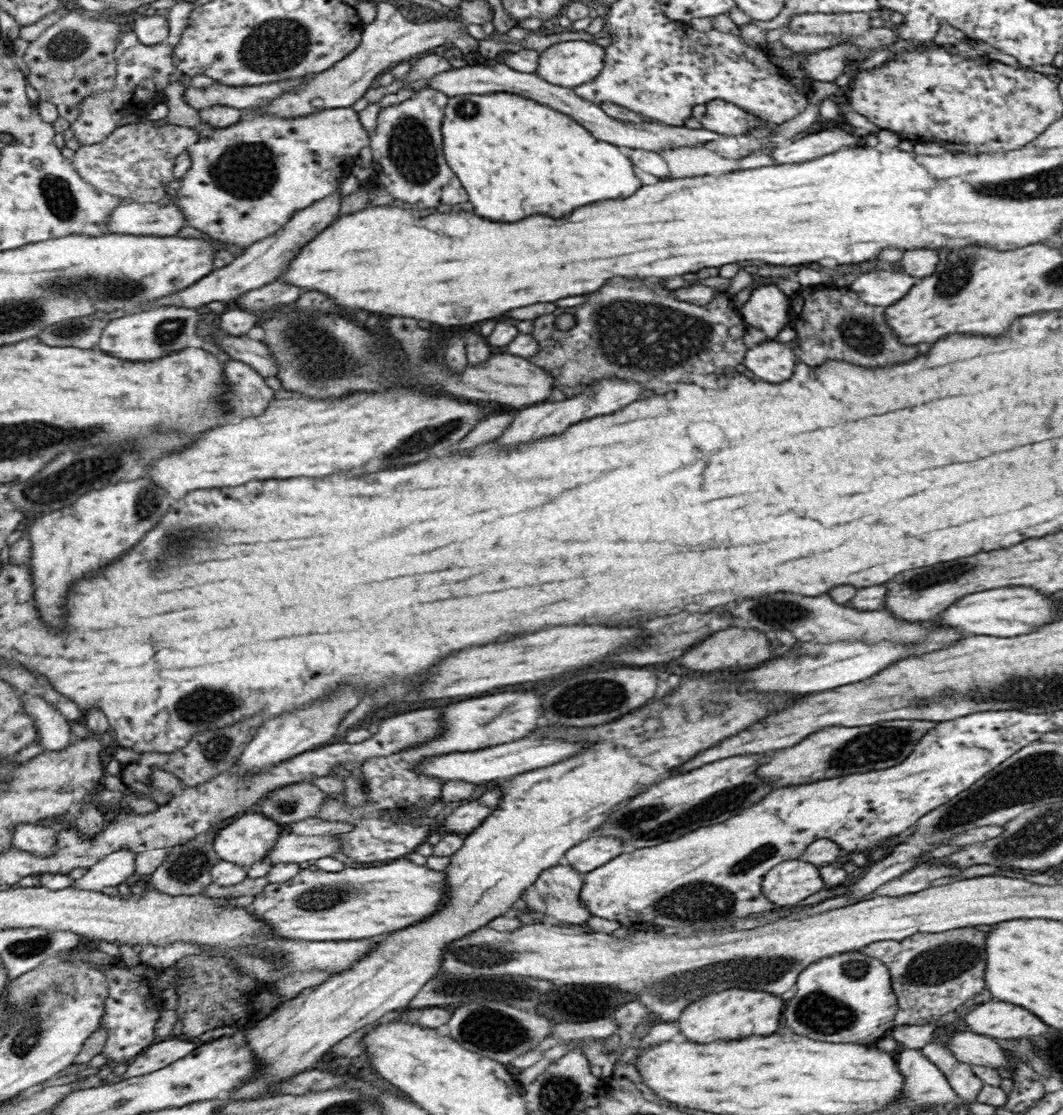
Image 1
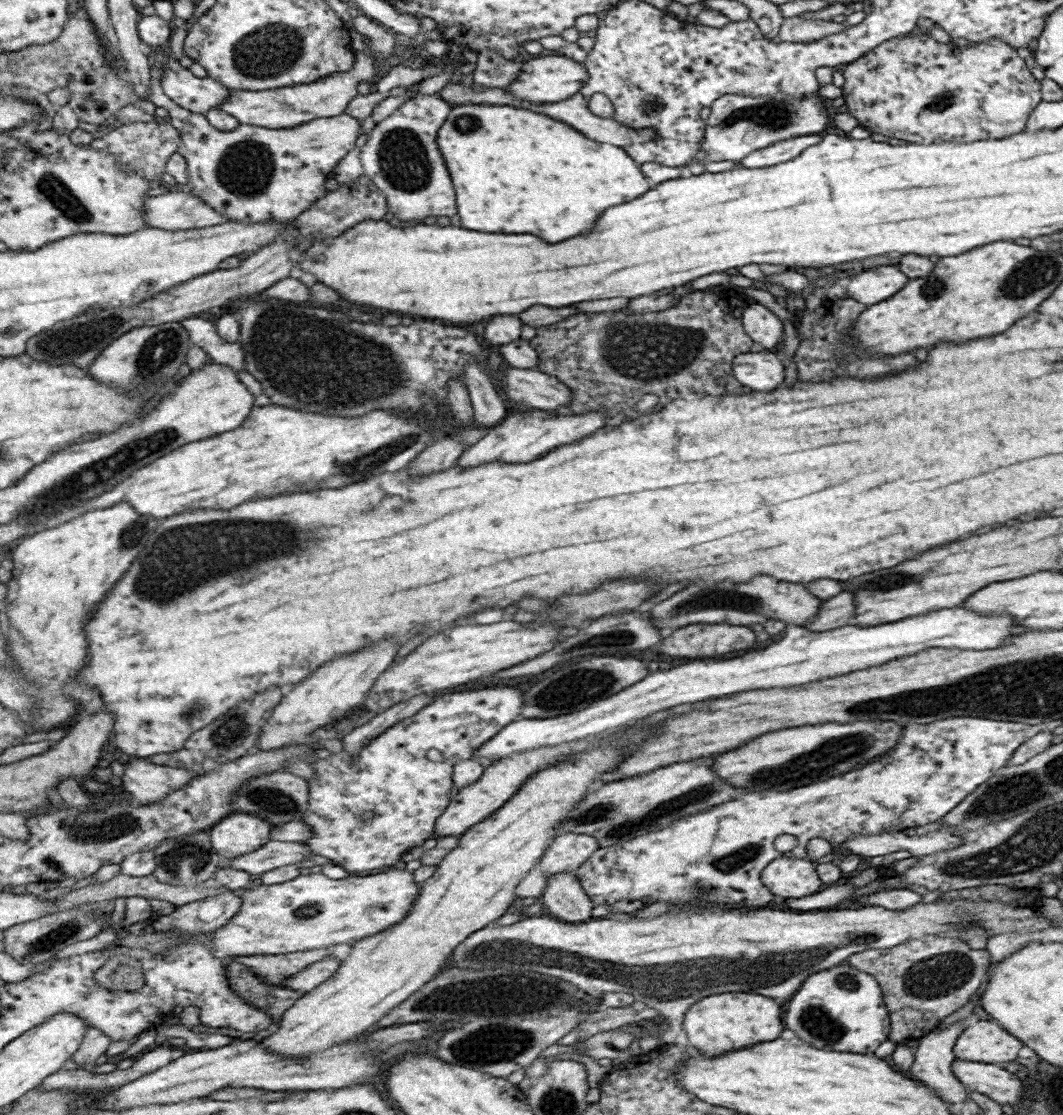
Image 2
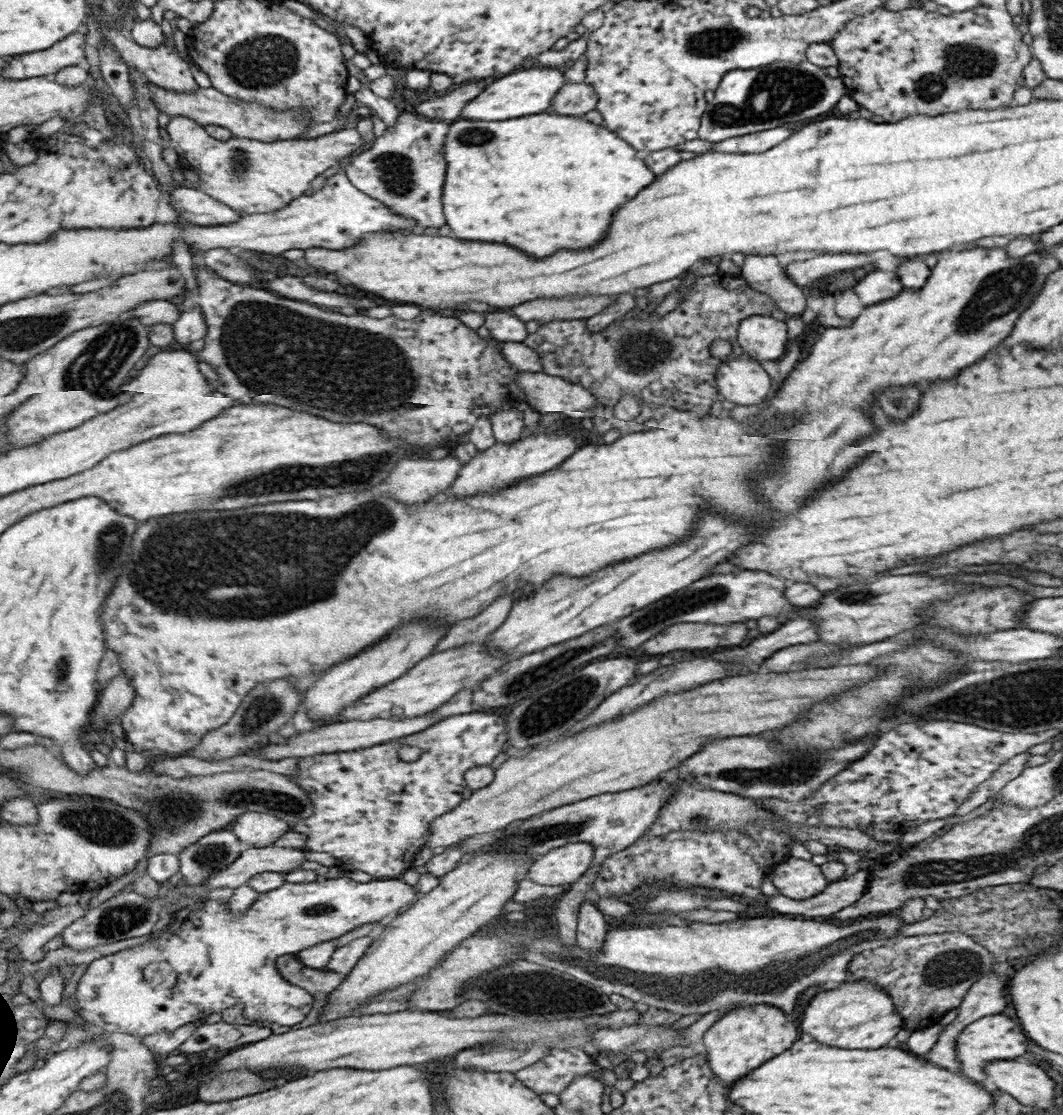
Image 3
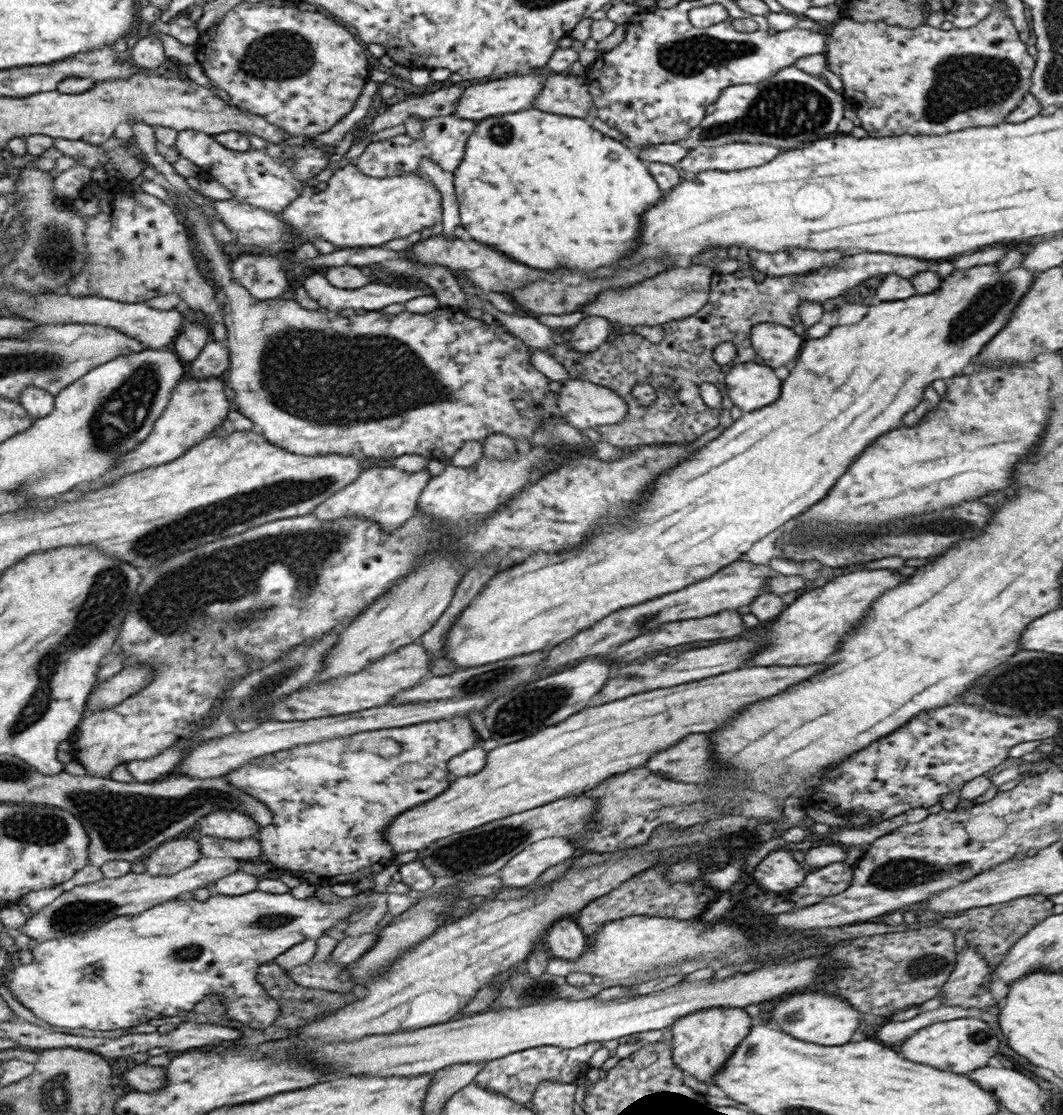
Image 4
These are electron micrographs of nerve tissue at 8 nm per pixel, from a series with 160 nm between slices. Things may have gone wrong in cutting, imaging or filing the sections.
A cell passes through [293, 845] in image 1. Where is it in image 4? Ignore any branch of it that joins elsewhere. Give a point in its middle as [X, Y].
[84, 909]

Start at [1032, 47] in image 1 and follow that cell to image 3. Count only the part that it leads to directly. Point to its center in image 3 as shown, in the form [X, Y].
[657, 58]

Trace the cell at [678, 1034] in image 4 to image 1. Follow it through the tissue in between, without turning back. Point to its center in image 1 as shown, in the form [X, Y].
[723, 1015]

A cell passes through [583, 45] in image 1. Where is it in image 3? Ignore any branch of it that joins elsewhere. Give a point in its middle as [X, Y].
[519, 93]

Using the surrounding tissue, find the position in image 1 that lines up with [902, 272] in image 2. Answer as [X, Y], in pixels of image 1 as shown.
[912, 279]

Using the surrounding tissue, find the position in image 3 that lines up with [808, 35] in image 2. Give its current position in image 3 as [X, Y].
[807, 13]

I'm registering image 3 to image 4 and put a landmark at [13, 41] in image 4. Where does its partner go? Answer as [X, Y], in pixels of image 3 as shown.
[13, 29]

